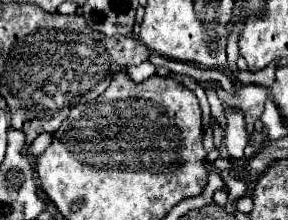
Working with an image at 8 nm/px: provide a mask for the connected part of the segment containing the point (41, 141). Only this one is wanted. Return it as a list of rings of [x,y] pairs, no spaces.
[[[41,133],[33,143],[31,143],[31,147],[29,147],[29,153],[31,155],[41,155],[47,147],[49,147],[49,143],[51,143],[51,135],[47,135],[47,133]]]

